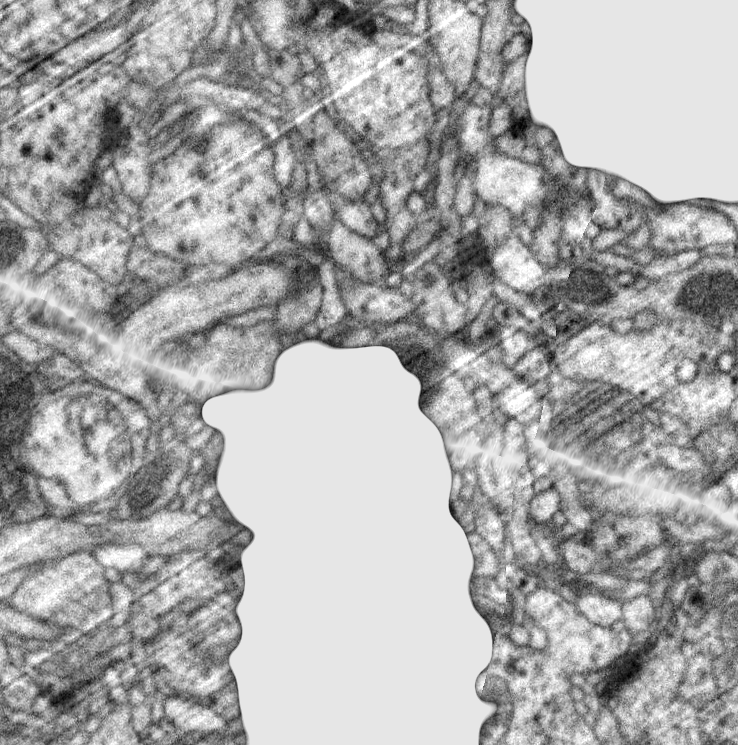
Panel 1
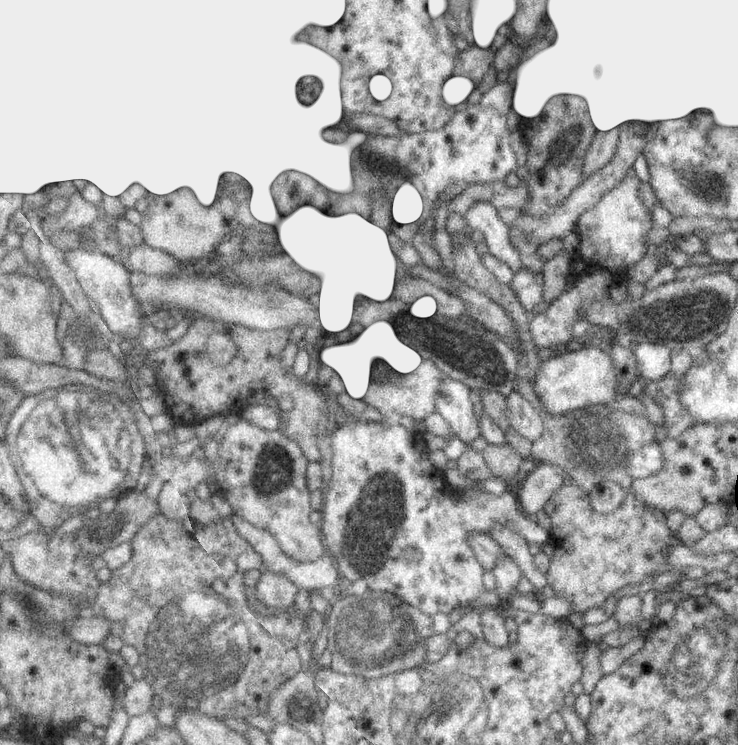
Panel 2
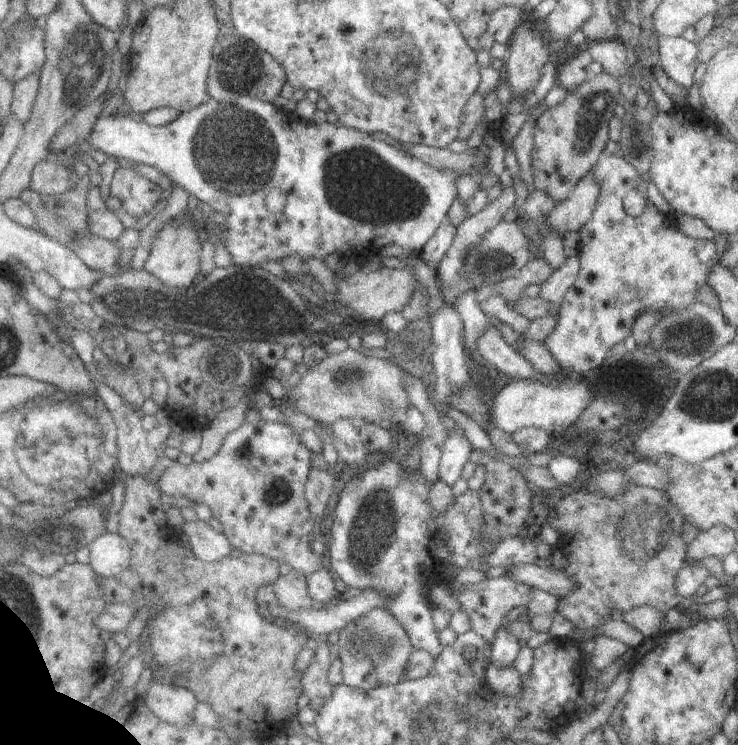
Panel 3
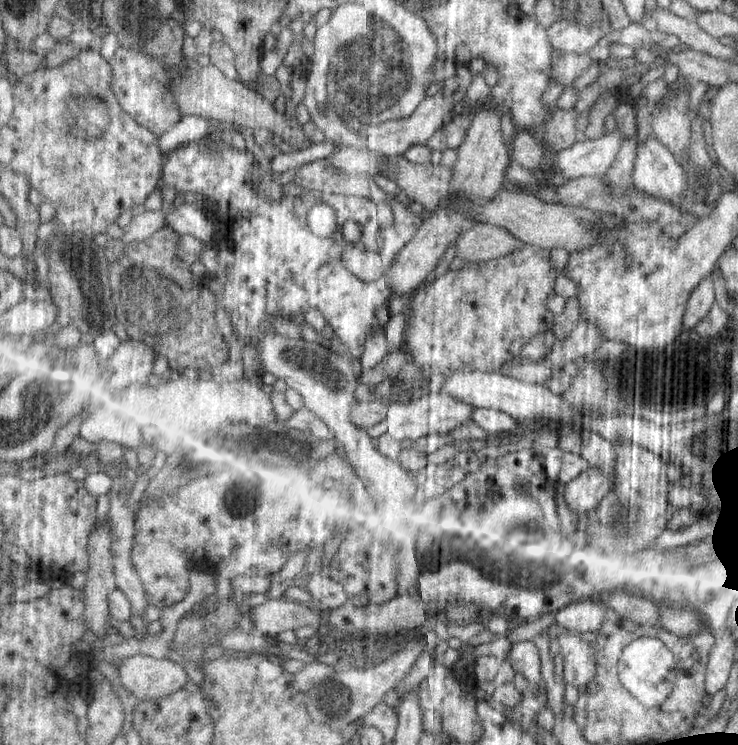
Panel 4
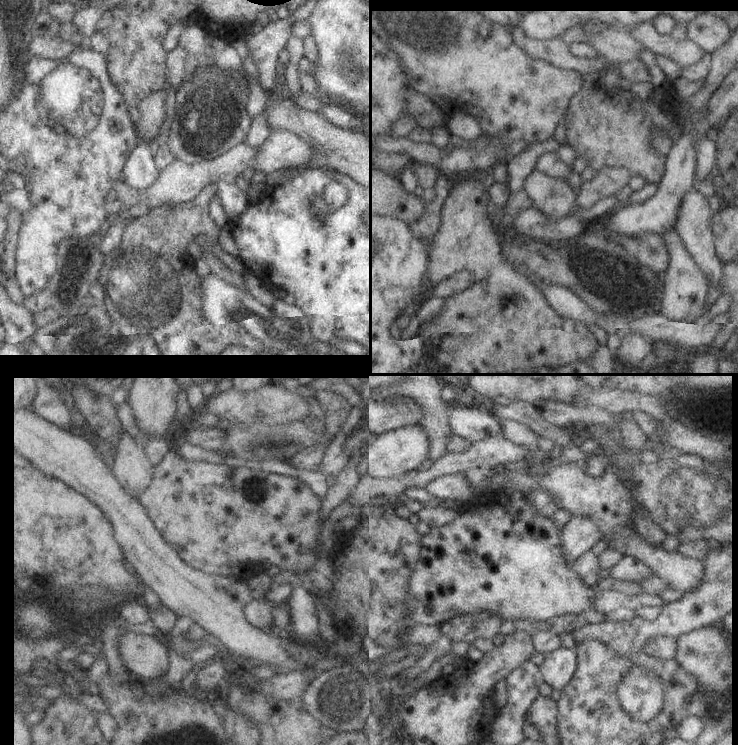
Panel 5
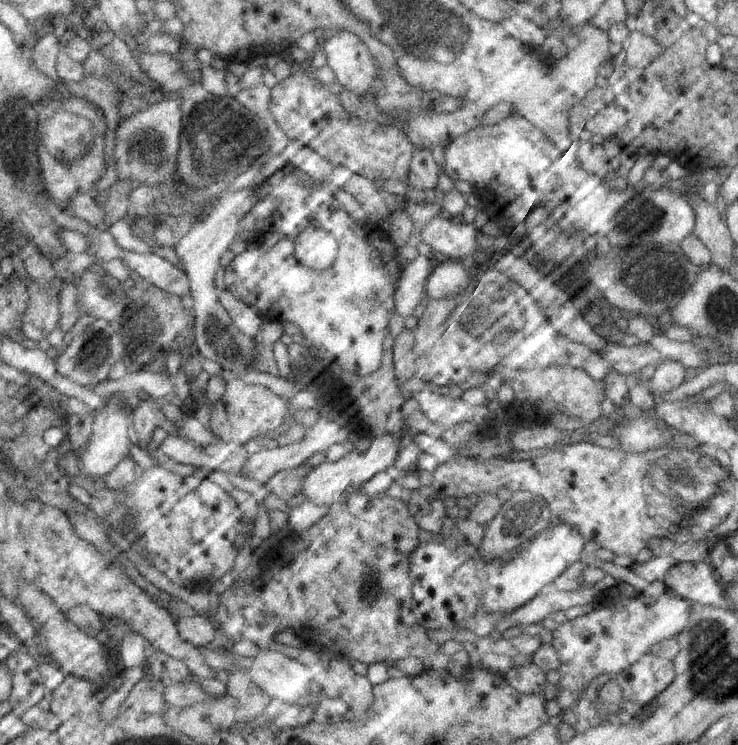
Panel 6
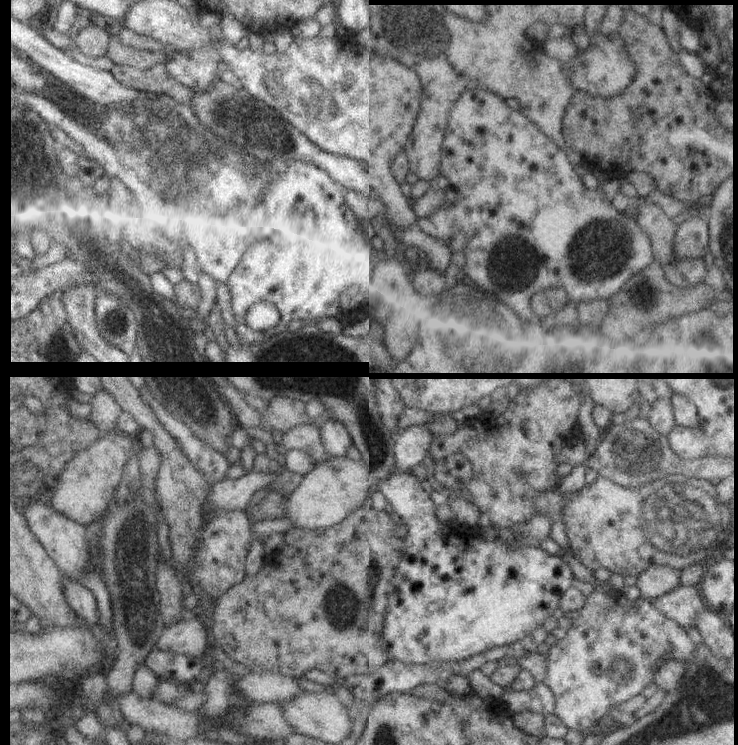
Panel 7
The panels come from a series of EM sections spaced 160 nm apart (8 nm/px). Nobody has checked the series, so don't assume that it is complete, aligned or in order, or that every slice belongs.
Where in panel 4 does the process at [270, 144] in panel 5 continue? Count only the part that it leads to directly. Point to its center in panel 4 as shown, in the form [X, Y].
[393, 138]

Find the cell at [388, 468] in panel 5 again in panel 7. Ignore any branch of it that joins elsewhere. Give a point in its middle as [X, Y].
[333, 490]

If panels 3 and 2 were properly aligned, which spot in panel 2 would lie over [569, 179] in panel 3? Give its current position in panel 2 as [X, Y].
[562, 169]

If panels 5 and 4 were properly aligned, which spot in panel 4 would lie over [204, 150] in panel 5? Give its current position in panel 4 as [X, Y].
[212, 176]

